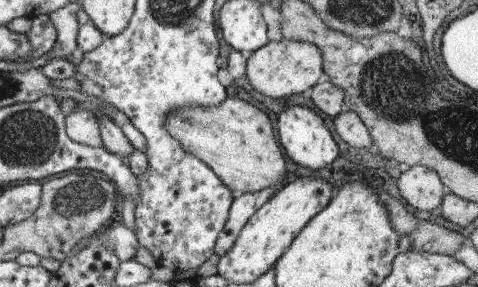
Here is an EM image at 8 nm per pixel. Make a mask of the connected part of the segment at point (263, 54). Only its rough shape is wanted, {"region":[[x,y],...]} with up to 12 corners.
{"region":[[269,41],[247,59],[250,85],[270,99],[314,88],[319,46]]}

